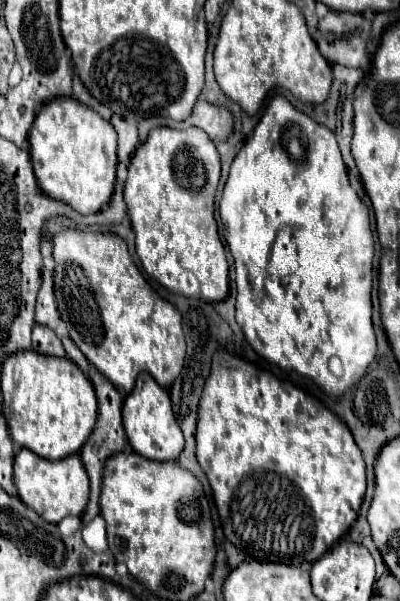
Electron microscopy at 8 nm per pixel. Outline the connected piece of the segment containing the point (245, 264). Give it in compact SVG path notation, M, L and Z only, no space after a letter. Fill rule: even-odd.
M276 94L268 108L264 110L258 126L254 128L252 136L246 140L242 150L232 162L228 182L222 192L220 200L220 220L222 232L228 242L228 248L234 258L236 266L236 284L238 284L238 298L236 298L236 322L240 324L248 344L268 362L278 364L286 370L296 370L298 374L314 380L328 396L338 398L350 386L358 384L364 376L366 368L376 356L376 336L372 328L372 262L374 262L374 240L370 230L370 214L368 208L358 198L356 190L348 182L348 172L342 162L342 152L336 142L336 136L322 124L314 122L304 112L296 110L282 94Z

